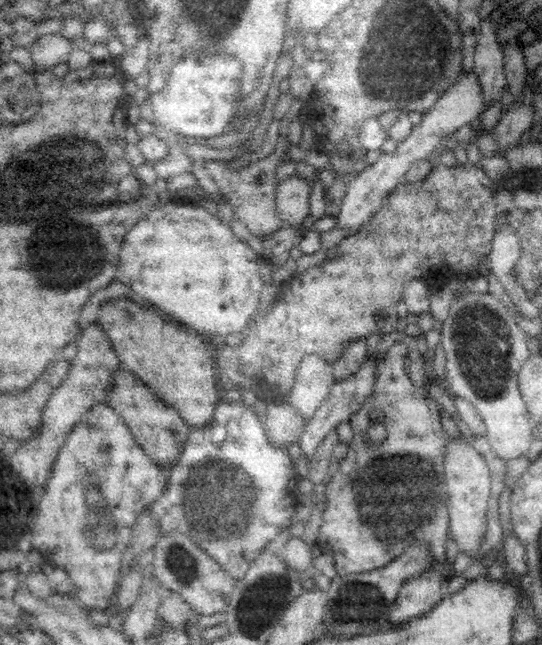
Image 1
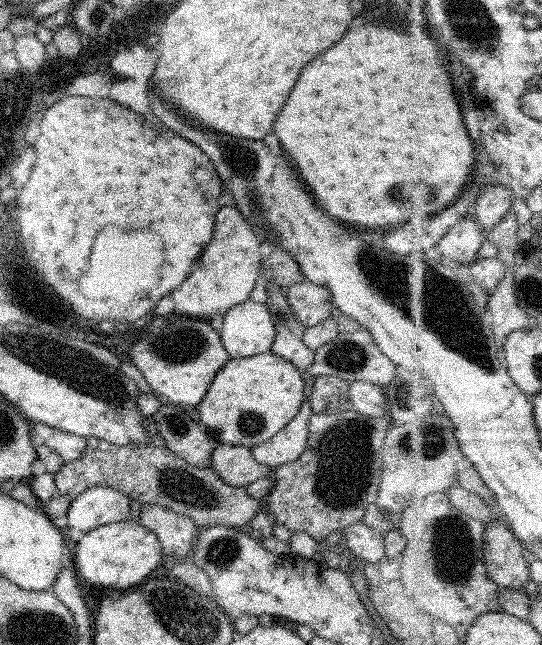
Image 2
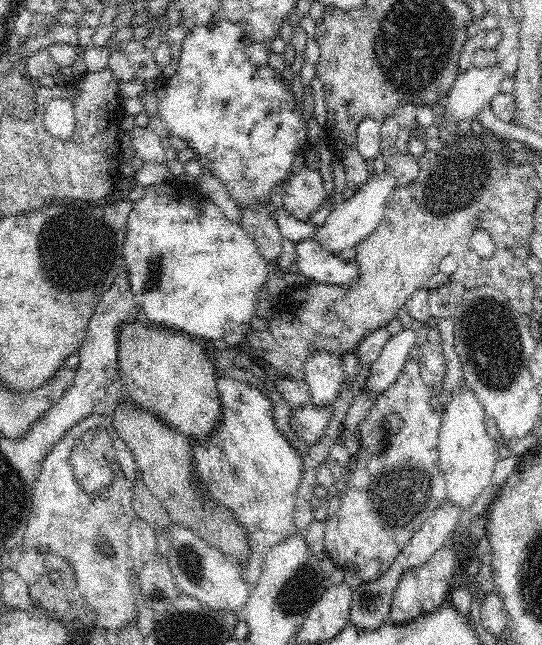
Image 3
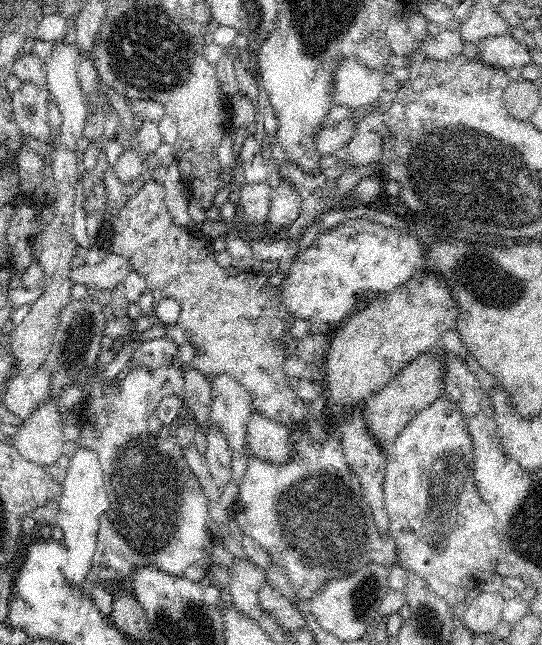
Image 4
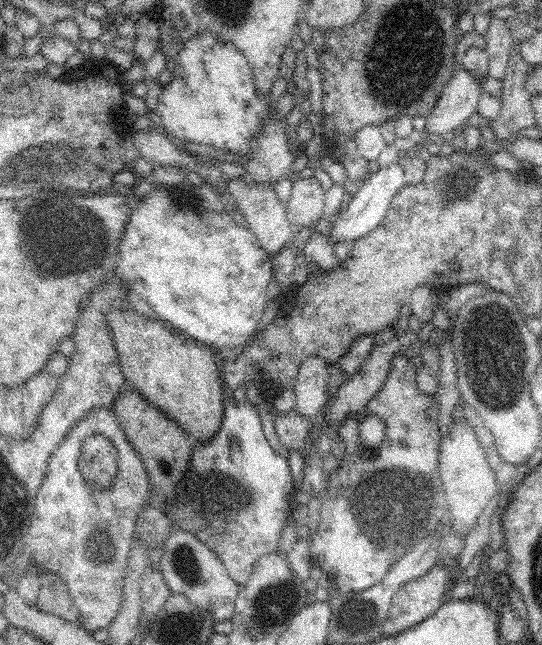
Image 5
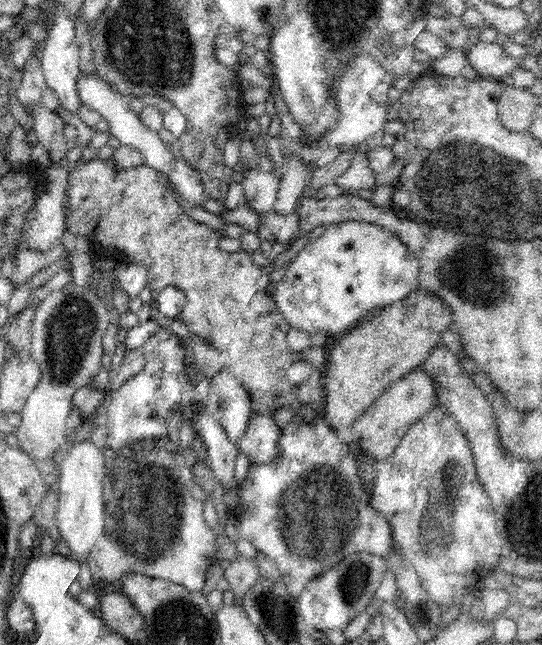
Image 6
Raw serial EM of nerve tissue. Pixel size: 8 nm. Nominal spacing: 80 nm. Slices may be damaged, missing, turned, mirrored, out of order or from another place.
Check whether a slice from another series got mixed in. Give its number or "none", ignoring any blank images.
2

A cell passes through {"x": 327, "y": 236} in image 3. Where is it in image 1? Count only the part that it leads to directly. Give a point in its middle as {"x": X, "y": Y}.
{"x": 464, "y": 102}

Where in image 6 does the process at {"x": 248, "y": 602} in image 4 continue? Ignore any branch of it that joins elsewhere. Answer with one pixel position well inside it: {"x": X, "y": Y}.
{"x": 241, "y": 576}

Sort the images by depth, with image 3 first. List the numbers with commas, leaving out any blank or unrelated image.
3, 5, 1, 6, 4

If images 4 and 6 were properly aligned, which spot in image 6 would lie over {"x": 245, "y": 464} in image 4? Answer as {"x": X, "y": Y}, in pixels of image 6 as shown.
{"x": 248, "y": 470}

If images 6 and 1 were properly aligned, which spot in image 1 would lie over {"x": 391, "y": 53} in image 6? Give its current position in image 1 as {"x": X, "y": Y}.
{"x": 158, "y": 65}

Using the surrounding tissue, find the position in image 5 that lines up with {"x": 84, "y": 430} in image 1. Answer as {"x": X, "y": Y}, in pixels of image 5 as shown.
{"x": 78, "y": 431}

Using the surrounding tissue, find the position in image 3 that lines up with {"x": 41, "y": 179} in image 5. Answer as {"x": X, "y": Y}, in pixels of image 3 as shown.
{"x": 56, "y": 197}

